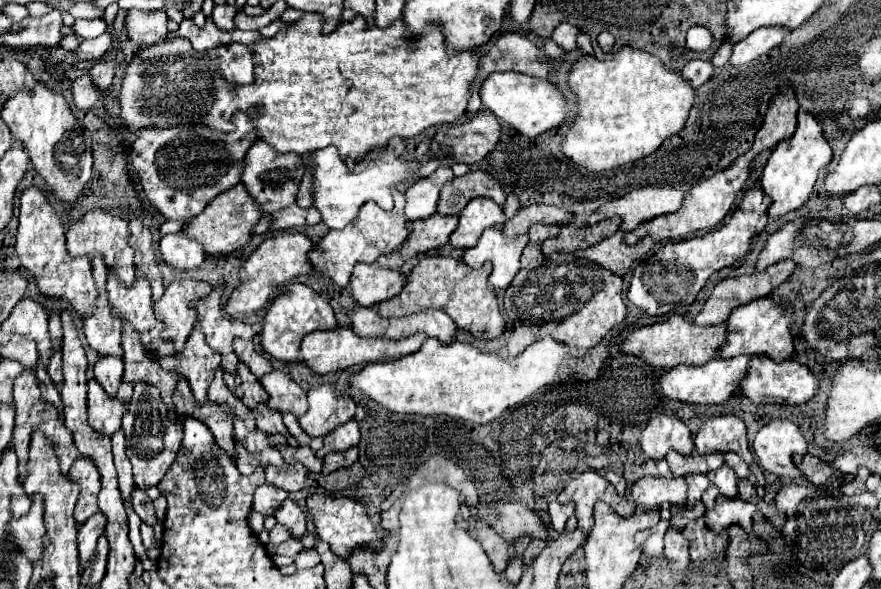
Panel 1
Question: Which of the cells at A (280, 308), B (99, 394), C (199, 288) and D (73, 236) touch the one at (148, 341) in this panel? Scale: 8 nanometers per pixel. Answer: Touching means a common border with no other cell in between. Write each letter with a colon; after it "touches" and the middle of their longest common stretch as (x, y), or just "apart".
A: apart
B: apart
C: touches (163, 329)
D: touches (119, 281)

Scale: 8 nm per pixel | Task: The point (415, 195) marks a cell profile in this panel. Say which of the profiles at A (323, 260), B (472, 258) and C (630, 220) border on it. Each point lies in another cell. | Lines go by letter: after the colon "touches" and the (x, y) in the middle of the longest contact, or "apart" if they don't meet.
A: touches (403, 208)
B: apart
C: apart

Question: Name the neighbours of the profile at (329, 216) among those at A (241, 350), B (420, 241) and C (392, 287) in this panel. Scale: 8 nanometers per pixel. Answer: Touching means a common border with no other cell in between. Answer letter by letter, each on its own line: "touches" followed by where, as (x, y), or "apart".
A: apart
B: apart
C: apart

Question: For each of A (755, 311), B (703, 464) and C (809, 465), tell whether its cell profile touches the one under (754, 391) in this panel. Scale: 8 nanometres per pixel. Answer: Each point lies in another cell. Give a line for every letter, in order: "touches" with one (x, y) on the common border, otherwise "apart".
A: touches (771, 358)
B: apart
C: apart

